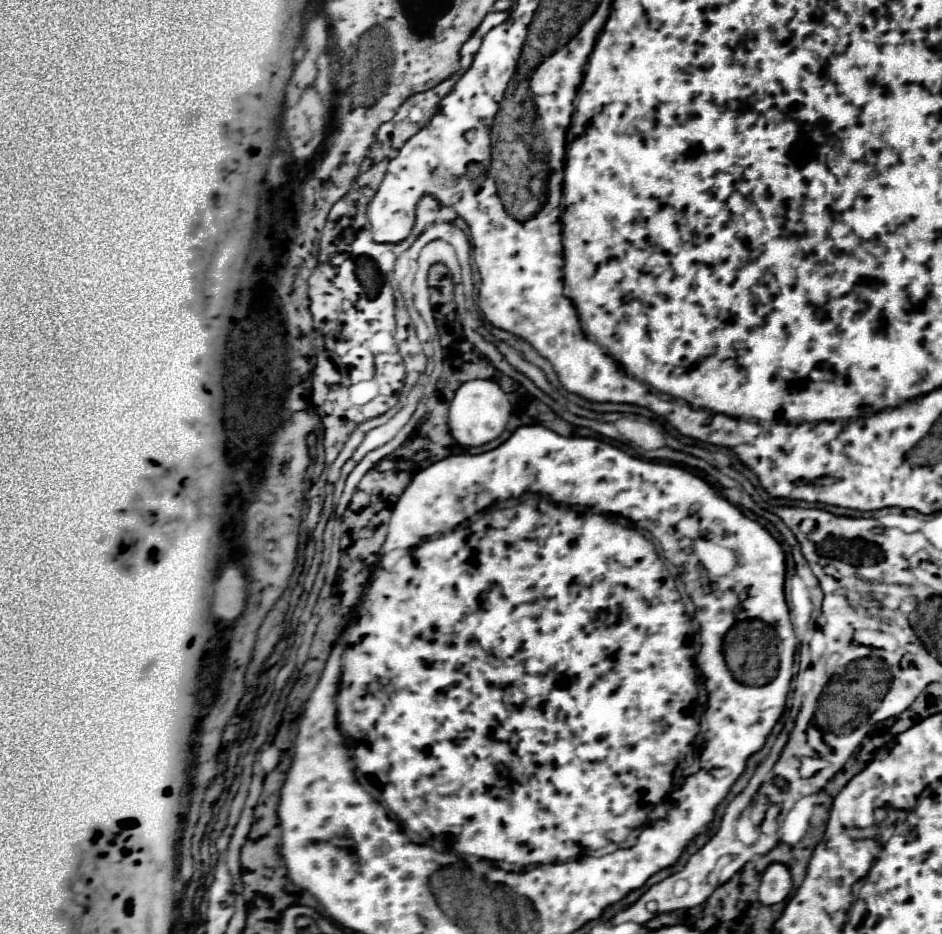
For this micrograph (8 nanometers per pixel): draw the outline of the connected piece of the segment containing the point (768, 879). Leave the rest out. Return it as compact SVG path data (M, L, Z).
M771 863L761 875L758 889L759 901L764 905L773 905L783 901L791 891L791 873L783 863Z

